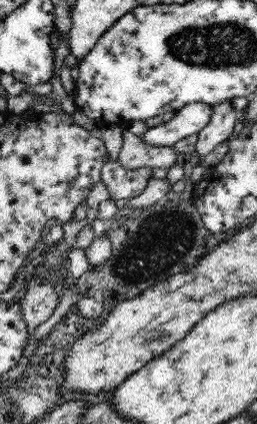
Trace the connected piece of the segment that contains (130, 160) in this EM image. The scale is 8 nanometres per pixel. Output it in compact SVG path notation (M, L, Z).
M127 124L123 127L123 147L121 148L117 161L121 167L127 170L135 170L143 167L169 168L180 162L180 158L171 147L155 148L146 146L139 135L131 133Z

